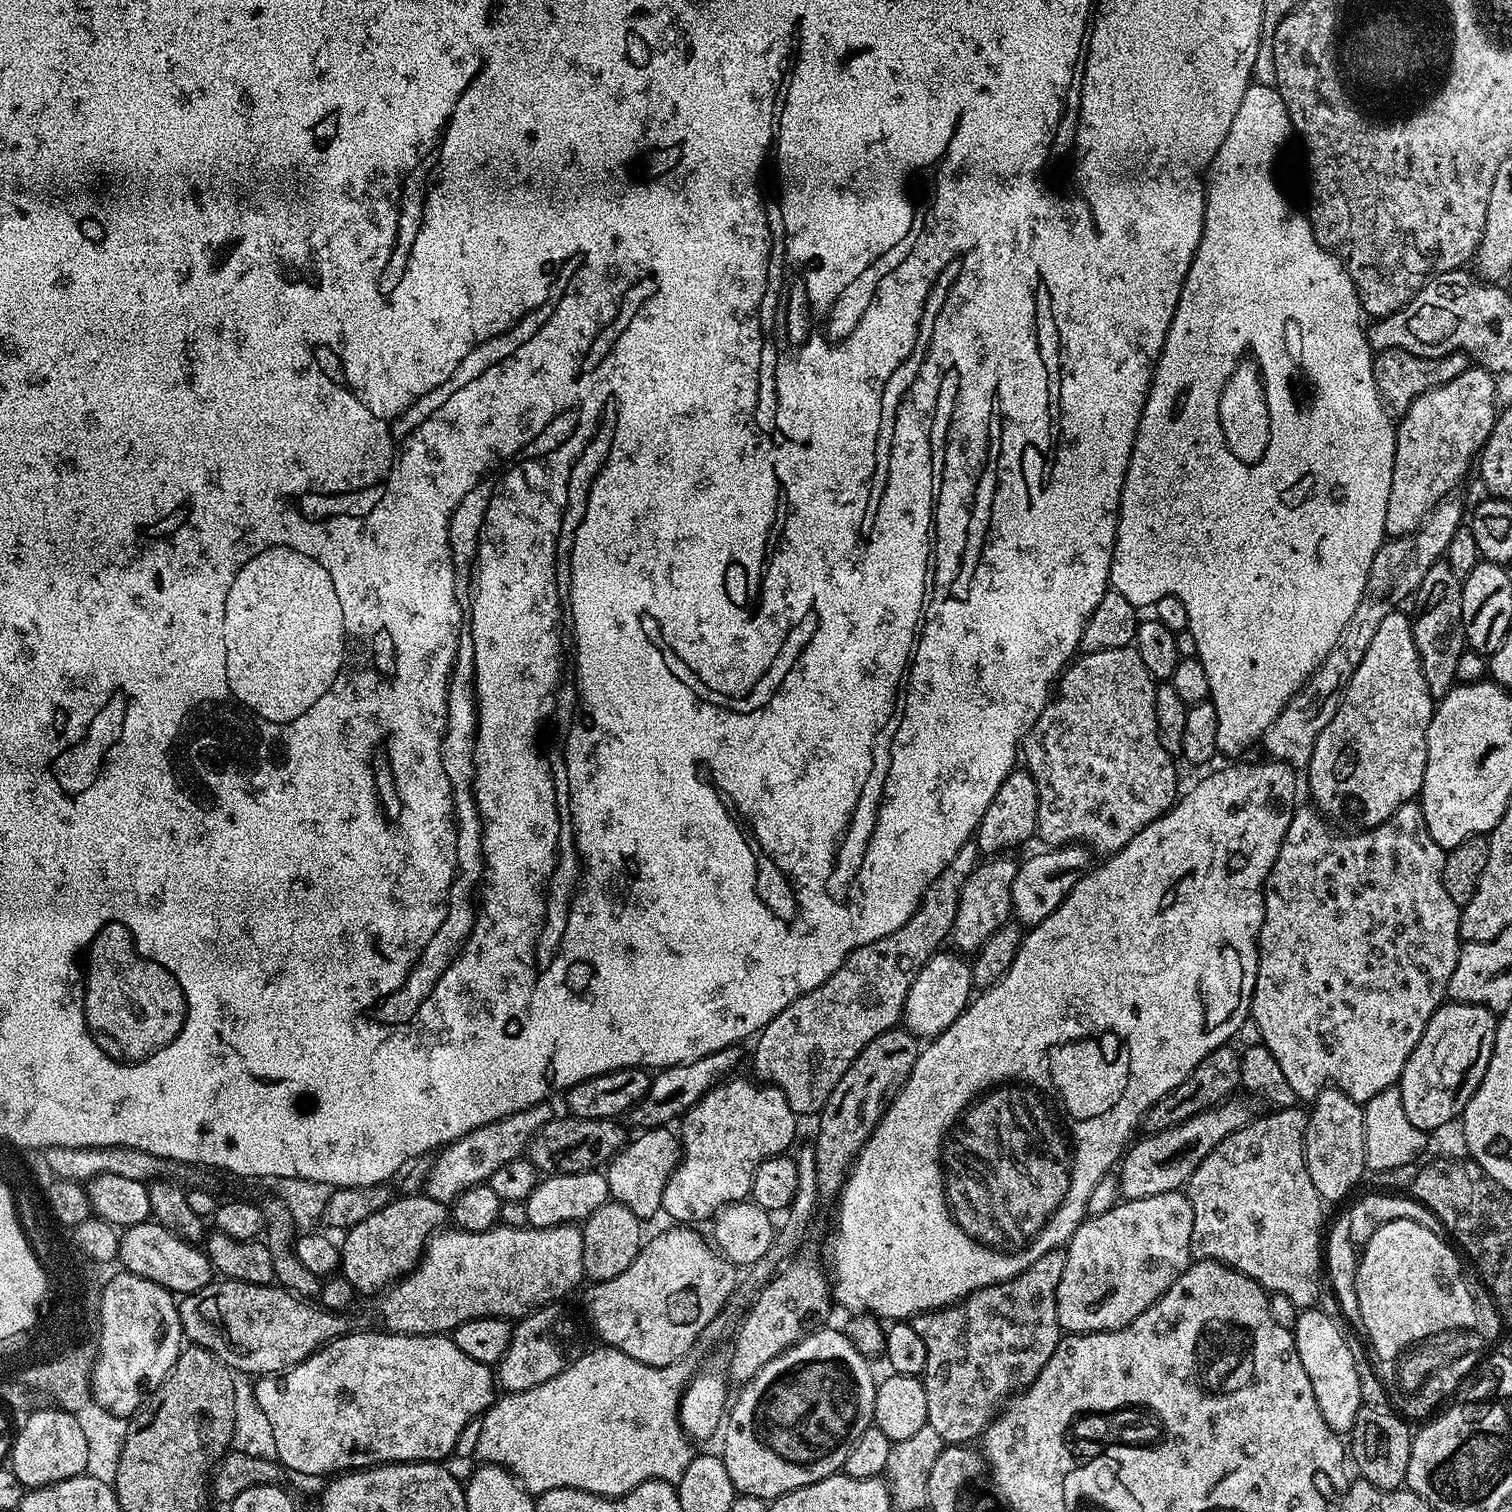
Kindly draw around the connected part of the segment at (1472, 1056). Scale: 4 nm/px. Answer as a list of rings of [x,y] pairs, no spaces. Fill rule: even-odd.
[[[1441,1003],[1418,1046],[1406,1058],[1398,1087],[1402,1094],[1402,1107],[1406,1109],[1406,1118],[1418,1130],[1432,1134],[1435,1128],[1444,1128],[1452,1119],[1463,1117],[1464,1107],[1474,1098],[1474,1090],[1490,1066],[1490,1054],[1494,1050],[1497,1013],[1473,1004]]]

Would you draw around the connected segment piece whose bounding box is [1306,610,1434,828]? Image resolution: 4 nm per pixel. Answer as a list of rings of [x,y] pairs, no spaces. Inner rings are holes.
[[[1397,610],[1382,618],[1374,639],[1370,641],[1370,646],[1366,646],[1366,654],[1362,654],[1362,662],[1358,662],[1358,670],[1354,670],[1354,678],[1350,678],[1346,686],[1334,718],[1330,718],[1330,722],[1326,722],[1326,730],[1318,734],[1314,754],[1310,754],[1310,762],[1306,766],[1308,792],[1317,812],[1326,808],[1324,802],[1328,802],[1330,794],[1344,790],[1354,790],[1352,794],[1356,794],[1358,790],[1358,796],[1366,802],[1366,808],[1372,808],[1370,822],[1374,822],[1374,828],[1380,825],[1376,821],[1376,808],[1380,808],[1387,819],[1392,817],[1404,804],[1419,797],[1422,778],[1426,774],[1426,734],[1432,721],[1434,698],[1422,674],[1411,619],[1402,613]]]

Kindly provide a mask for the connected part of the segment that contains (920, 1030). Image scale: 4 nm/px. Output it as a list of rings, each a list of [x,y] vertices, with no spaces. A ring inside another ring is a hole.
[[[938,950],[924,963],[906,994],[902,1024],[917,1038],[931,1038],[945,1032],[964,1013],[974,992],[971,963],[955,951],[944,951]]]

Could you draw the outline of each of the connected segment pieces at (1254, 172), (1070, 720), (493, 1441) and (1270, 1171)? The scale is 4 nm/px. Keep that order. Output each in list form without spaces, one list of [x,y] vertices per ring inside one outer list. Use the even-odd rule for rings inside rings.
[[[1255,82],[1249,84],[1246,94],[1242,94],[1242,103],[1238,105],[1238,114],[1234,114],[1234,122],[1230,122],[1230,130],[1218,150],[1216,159],[1212,161],[1211,168],[1206,173],[1202,238],[1198,242],[1196,257],[1192,260],[1190,270],[1184,279],[1184,285],[1178,298],[1178,306],[1174,310],[1174,318],[1170,322],[1170,330],[1166,334],[1166,342],[1160,351],[1156,368],[1152,371],[1152,385],[1148,387],[1148,397],[1138,422],[1136,441],[1132,447],[1132,457],[1128,463],[1126,478],[1120,491],[1120,517],[1116,527],[1116,541],[1114,542],[1110,574],[1108,575],[1111,591],[1122,594],[1122,598],[1126,598],[1126,602],[1133,604],[1137,610],[1144,610],[1147,604],[1148,607],[1155,606],[1158,601],[1167,596],[1178,598],[1178,602],[1182,602],[1182,606],[1186,606],[1187,631],[1190,634],[1194,634],[1196,659],[1202,662],[1202,666],[1206,666],[1206,678],[1210,678],[1208,695],[1214,710],[1218,714],[1218,742],[1216,743],[1216,750],[1217,753],[1223,754],[1225,752],[1228,756],[1242,751],[1243,748],[1250,747],[1255,740],[1257,743],[1263,737],[1264,731],[1276,721],[1278,714],[1284,709],[1288,699],[1312,677],[1314,670],[1318,670],[1318,666],[1324,661],[1326,654],[1330,654],[1330,650],[1334,650],[1334,646],[1338,642],[1338,634],[1342,634],[1342,629],[1346,627],[1346,622],[1350,622],[1355,608],[1358,607],[1358,601],[1362,599],[1362,590],[1366,590],[1366,574],[1370,574],[1370,562],[1374,562],[1374,554],[1378,554],[1378,550],[1384,545],[1386,539],[1384,531],[1386,526],[1386,502],[1390,502],[1390,478],[1394,474],[1397,425],[1394,423],[1388,409],[1384,407],[1384,403],[1380,401],[1380,395],[1376,389],[1374,370],[1372,369],[1374,349],[1368,344],[1365,325],[1363,323],[1360,325],[1362,309],[1354,282],[1350,278],[1348,271],[1344,269],[1344,262],[1340,259],[1339,255],[1322,247],[1316,241],[1316,235],[1312,229],[1311,222],[1308,221],[1307,215],[1287,216],[1286,213],[1280,212],[1284,208],[1284,196],[1280,193],[1279,182],[1276,181],[1276,163],[1279,162],[1280,155],[1283,154],[1284,147],[1288,144],[1288,139],[1293,139],[1293,136],[1292,119],[1288,116],[1286,102],[1282,102],[1280,91],[1276,87],[1262,86]],[[1299,372],[1304,375],[1304,380],[1308,383],[1309,390],[1312,391],[1312,397],[1309,398],[1308,405],[1305,408],[1299,408],[1296,405],[1296,392],[1292,389],[1292,379]]]
[[[1132,646],[1111,648],[1110,650],[1100,648],[1097,652],[1086,652],[1079,658],[1073,659],[1065,667],[1059,677],[1058,687],[1055,689],[1054,695],[1042,710],[1038,722],[1034,722],[1034,726],[1024,737],[1022,745],[1023,767],[1034,778],[1034,786],[1038,786],[1038,822],[1036,823],[1036,830],[1039,839],[1045,840],[1045,845],[1083,844],[1091,849],[1093,853],[1104,852],[1103,854],[1111,854],[1121,852],[1130,842],[1130,838],[1134,838],[1134,834],[1138,834],[1143,828],[1150,826],[1150,822],[1154,822],[1158,817],[1172,809],[1172,805],[1178,799],[1178,791],[1176,792],[1177,761],[1169,752],[1162,750],[1162,742],[1158,742],[1158,722],[1154,714],[1156,686],[1157,681],[1153,680],[1146,670],[1146,666],[1142,666],[1142,658],[1138,658],[1136,649]]]
[[[599,1347],[585,1351],[550,1382],[495,1400],[478,1420],[477,1461],[507,1468],[533,1494],[573,1488],[615,1498],[647,1480],[680,1481],[694,1455],[693,1441],[680,1424],[680,1399],[694,1375],[691,1359],[659,1368],[646,1366],[646,1362],[638,1362],[617,1348]]]
[[[1293,1106],[1272,1110],[1269,1116],[1264,1116],[1261,1120],[1260,1117],[1253,1119],[1251,1124],[1226,1137],[1198,1166],[1198,1170],[1194,1170],[1194,1174],[1188,1179],[1186,1185],[1186,1195],[1194,1210],[1192,1254],[1196,1260],[1219,1260],[1221,1264],[1227,1264],[1235,1272],[1241,1272],[1254,1278],[1263,1286],[1265,1292],[1286,1294],[1286,1298],[1290,1298],[1290,1302],[1294,1302],[1296,1309],[1307,1310],[1317,1303],[1316,1299],[1320,1296],[1320,1284],[1322,1288],[1322,1233],[1326,1228],[1326,1220],[1324,1224],[1325,1205],[1322,1203],[1318,1190],[1314,1188],[1314,1184],[1310,1180],[1310,1174],[1307,1173],[1307,1162],[1304,1157],[1304,1134],[1308,1116],[1305,1109],[1300,1108],[1303,1107]]]

